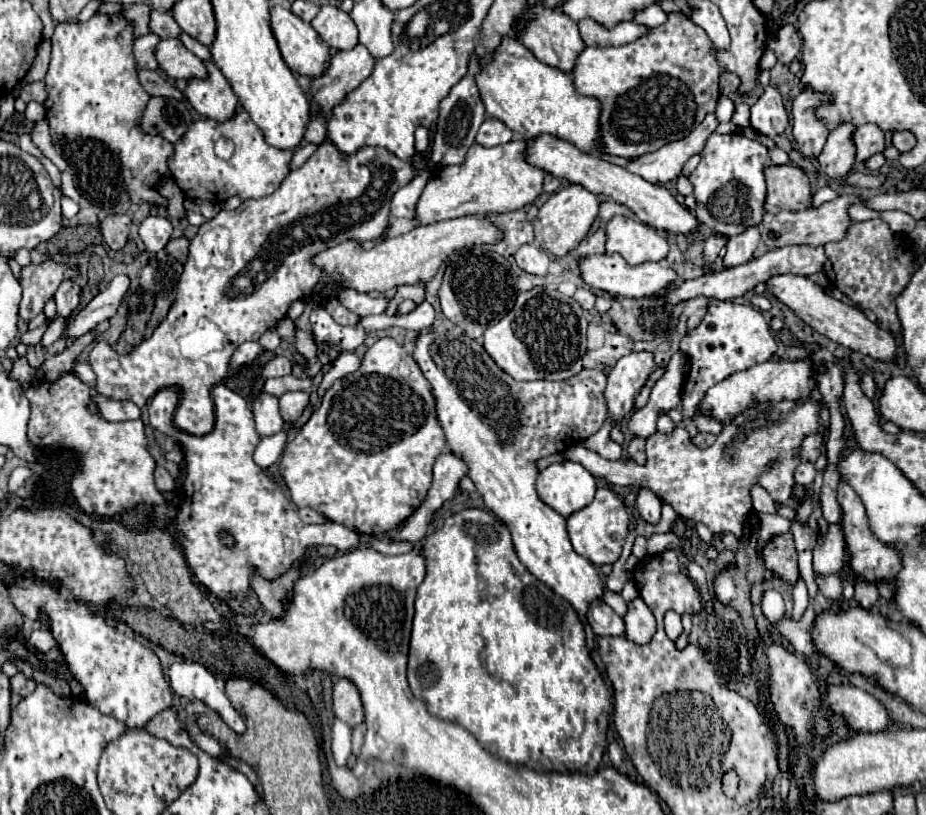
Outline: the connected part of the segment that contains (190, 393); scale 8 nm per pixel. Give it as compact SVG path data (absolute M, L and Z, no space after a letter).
M323 142L301 168L287 174L273 194L245 200L235 210L221 210L215 218L207 220L191 240L189 258L177 284L177 298L151 338L143 340L131 354L117 354L107 342L95 344L91 350L91 368L97 374L97 392L111 400L131 400L141 408L155 392L177 386L181 400L174 413L174 424L195 436L211 432L215 426L211 388L227 376L229 358L235 348L247 340L259 340L265 330L275 328L287 316L295 300L305 300L311 294L321 278L321 270L311 264L311 256L347 238L357 242L377 240L387 228L391 196L409 184L413 176L413 164L391 156L385 148L367 146L347 156L331 142Z

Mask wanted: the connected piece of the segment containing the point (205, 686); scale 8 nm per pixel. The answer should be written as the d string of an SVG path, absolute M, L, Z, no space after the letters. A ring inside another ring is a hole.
M183 660L169 668L169 680L177 696L187 700L201 700L205 706L215 710L237 736L245 732L245 720L227 700L225 688L221 690L219 680L205 666L191 660Z

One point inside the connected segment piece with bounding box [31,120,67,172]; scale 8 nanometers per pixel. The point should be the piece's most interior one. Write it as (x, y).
(40, 134)

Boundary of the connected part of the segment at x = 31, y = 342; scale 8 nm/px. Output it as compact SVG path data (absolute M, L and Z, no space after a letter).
M47 320L47 322L45 322L45 326L25 332L25 334L21 336L21 340L19 340L19 342L21 342L21 344L25 344L25 346L37 346L37 344L41 342L41 336L43 336L43 332L47 330L47 326L49 326L51 322L53 322L53 320Z

